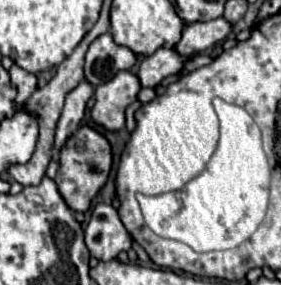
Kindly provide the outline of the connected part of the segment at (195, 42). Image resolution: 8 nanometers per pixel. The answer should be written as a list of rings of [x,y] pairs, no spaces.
[[[218,17],[212,21],[202,21],[202,23],[192,23],[192,25],[186,23],[184,31],[182,31],[182,39],[174,49],[176,49],[176,53],[180,53],[184,57],[196,55],[196,53],[224,41],[226,35],[230,33],[230,29],[232,29],[232,25],[224,17]]]

